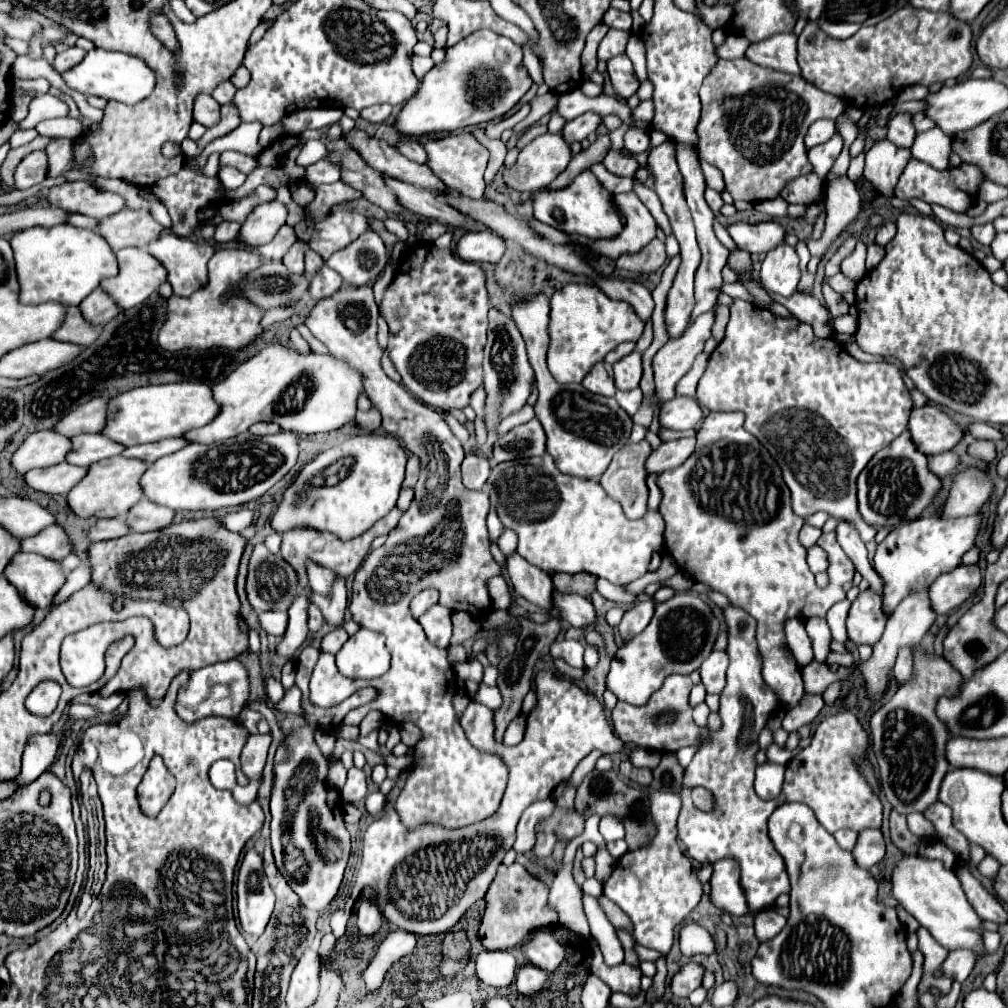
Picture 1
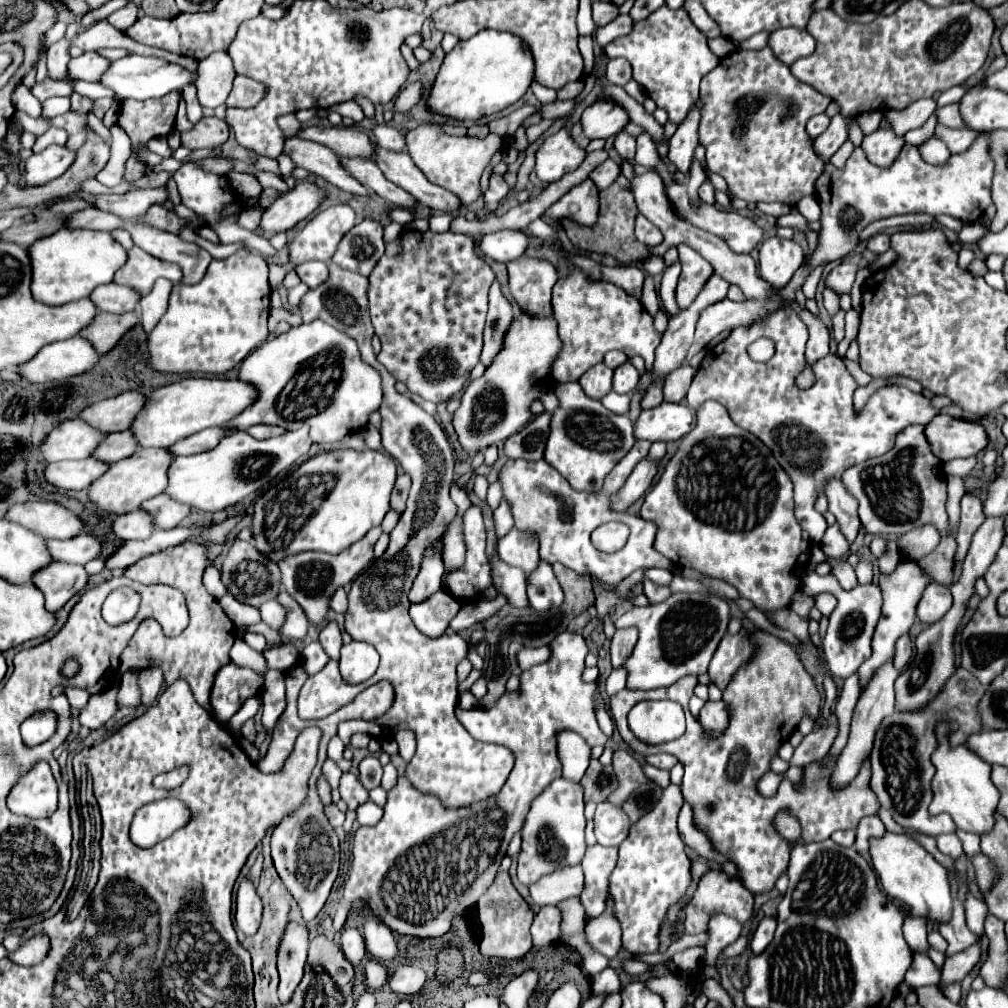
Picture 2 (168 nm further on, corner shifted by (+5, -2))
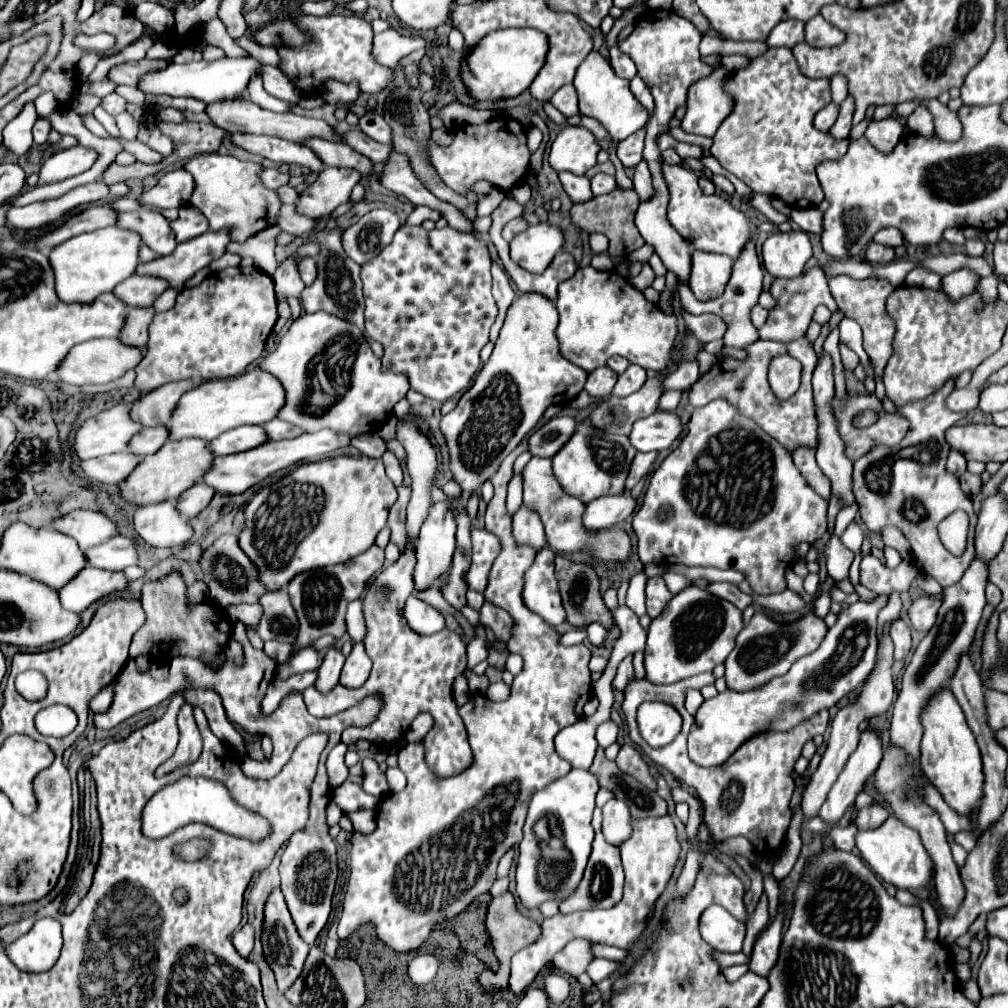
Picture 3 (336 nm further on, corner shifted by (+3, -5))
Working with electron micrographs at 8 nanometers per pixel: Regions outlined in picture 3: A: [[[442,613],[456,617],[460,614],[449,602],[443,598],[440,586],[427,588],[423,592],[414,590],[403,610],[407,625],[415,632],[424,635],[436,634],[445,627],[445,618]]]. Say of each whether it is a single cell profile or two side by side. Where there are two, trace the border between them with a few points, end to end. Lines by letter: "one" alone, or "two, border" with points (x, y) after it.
A: two, border (412, 595), (426, 601), (442, 612)

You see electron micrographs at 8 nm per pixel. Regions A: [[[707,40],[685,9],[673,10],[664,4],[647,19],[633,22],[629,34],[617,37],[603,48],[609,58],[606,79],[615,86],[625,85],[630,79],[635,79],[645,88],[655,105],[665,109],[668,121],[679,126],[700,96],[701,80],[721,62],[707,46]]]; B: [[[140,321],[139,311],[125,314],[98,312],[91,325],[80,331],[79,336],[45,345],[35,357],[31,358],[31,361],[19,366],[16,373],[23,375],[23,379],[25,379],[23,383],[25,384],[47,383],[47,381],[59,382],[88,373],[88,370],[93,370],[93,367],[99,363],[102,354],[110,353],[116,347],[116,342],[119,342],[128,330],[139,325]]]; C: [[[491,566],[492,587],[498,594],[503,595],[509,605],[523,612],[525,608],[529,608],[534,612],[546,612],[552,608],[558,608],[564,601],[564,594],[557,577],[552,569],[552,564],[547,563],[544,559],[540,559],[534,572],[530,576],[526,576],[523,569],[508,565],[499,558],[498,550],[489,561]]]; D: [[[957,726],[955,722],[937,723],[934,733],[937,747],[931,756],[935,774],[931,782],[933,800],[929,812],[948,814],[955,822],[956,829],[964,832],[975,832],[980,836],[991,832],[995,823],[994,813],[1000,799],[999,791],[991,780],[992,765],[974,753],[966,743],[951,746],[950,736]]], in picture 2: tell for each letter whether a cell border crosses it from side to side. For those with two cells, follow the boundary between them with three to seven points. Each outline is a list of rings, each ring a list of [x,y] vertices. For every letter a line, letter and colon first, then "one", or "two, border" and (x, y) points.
A: two, border (609, 59), (615, 56), (622, 56), (630, 64), (632, 77)
B: two, border (79, 336), (86, 338), (101, 354)
C: two, border (527, 577), (525, 579), (525, 593), (529, 607)
D: one

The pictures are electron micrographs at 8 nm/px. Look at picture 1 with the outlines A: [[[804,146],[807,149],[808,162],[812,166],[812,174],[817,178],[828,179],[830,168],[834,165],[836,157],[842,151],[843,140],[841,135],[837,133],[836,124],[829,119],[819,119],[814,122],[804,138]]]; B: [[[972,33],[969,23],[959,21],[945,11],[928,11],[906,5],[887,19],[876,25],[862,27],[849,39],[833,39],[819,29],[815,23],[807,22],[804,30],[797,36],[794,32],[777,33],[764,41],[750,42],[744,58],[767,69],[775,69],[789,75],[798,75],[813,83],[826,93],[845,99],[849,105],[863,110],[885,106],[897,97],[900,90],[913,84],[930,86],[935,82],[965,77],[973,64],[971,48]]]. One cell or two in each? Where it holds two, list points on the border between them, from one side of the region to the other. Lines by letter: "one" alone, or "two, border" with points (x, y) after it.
A: two, border (836, 133), (828, 140), (816, 144), (807, 150)
B: two, border (797, 36), (796, 61), (801, 75)

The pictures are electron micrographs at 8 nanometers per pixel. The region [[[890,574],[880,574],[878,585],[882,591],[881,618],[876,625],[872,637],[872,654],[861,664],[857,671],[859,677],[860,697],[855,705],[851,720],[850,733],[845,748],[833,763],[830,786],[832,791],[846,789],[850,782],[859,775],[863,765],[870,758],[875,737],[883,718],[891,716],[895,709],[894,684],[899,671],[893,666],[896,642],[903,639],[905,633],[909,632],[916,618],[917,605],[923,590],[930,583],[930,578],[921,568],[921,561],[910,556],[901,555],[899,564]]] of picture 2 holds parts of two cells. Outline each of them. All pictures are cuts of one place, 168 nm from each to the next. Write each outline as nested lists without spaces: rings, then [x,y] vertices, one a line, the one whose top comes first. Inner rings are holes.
[[[901,555],[899,564],[890,574],[880,574],[878,585],[882,591],[882,611],[881,618],[876,625],[872,637],[872,654],[861,664],[857,671],[859,677],[859,691],[866,690],[867,684],[875,676],[876,671],[886,663],[892,662],[896,642],[903,639],[905,633],[909,632],[916,618],[917,605],[920,601],[923,590],[930,583],[930,578],[921,568],[921,561],[910,556]]]
[[[893,662],[886,663],[876,671],[875,676],[867,684],[866,690],[861,692],[854,708],[855,711],[853,711],[847,744],[833,763],[830,778],[832,791],[846,789],[850,782],[855,779],[855,776],[859,775],[863,765],[870,758],[876,733],[883,718],[887,718],[896,712],[894,684],[897,676],[899,676],[899,671],[893,666]]]

